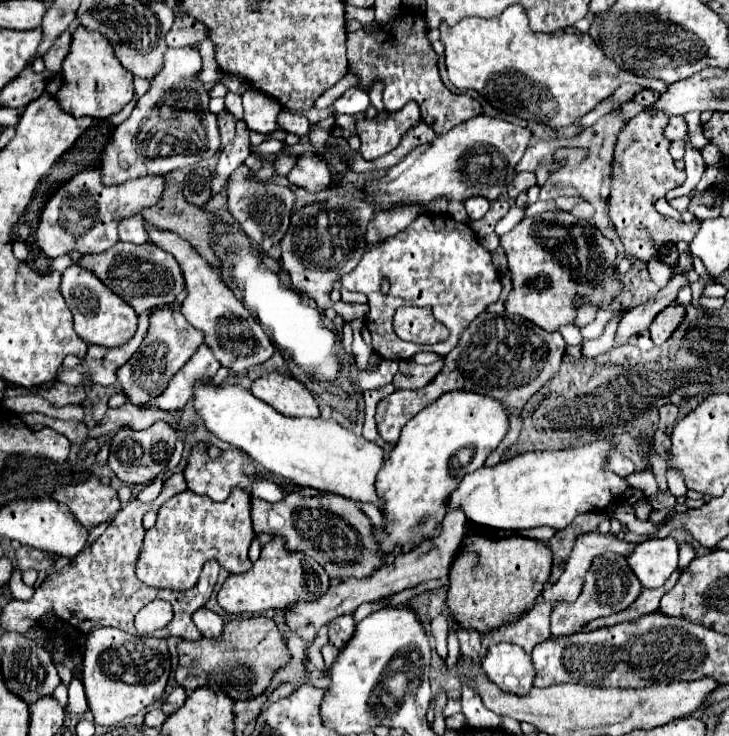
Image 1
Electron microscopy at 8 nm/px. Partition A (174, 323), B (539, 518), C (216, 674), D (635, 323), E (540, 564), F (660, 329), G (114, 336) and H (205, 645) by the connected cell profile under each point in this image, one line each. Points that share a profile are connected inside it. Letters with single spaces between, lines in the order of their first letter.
A
B
C H
D
E
F
G

